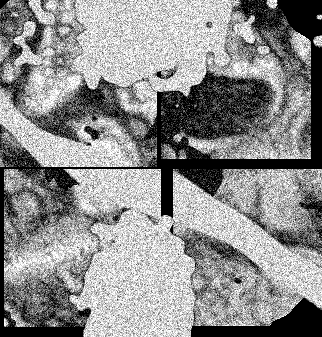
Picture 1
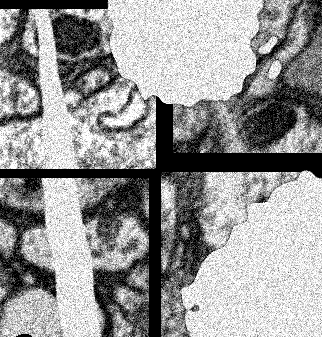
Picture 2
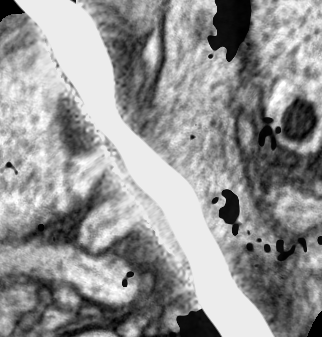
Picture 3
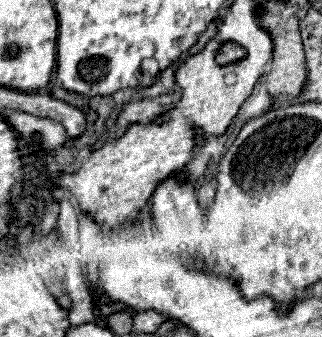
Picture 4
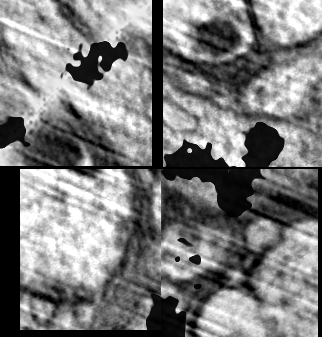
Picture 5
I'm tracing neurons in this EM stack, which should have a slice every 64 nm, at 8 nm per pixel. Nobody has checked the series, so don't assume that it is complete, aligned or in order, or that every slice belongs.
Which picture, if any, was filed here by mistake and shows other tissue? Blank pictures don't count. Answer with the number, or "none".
none

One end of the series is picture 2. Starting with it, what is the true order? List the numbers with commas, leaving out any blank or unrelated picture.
2, 5, 3, 4, 1

